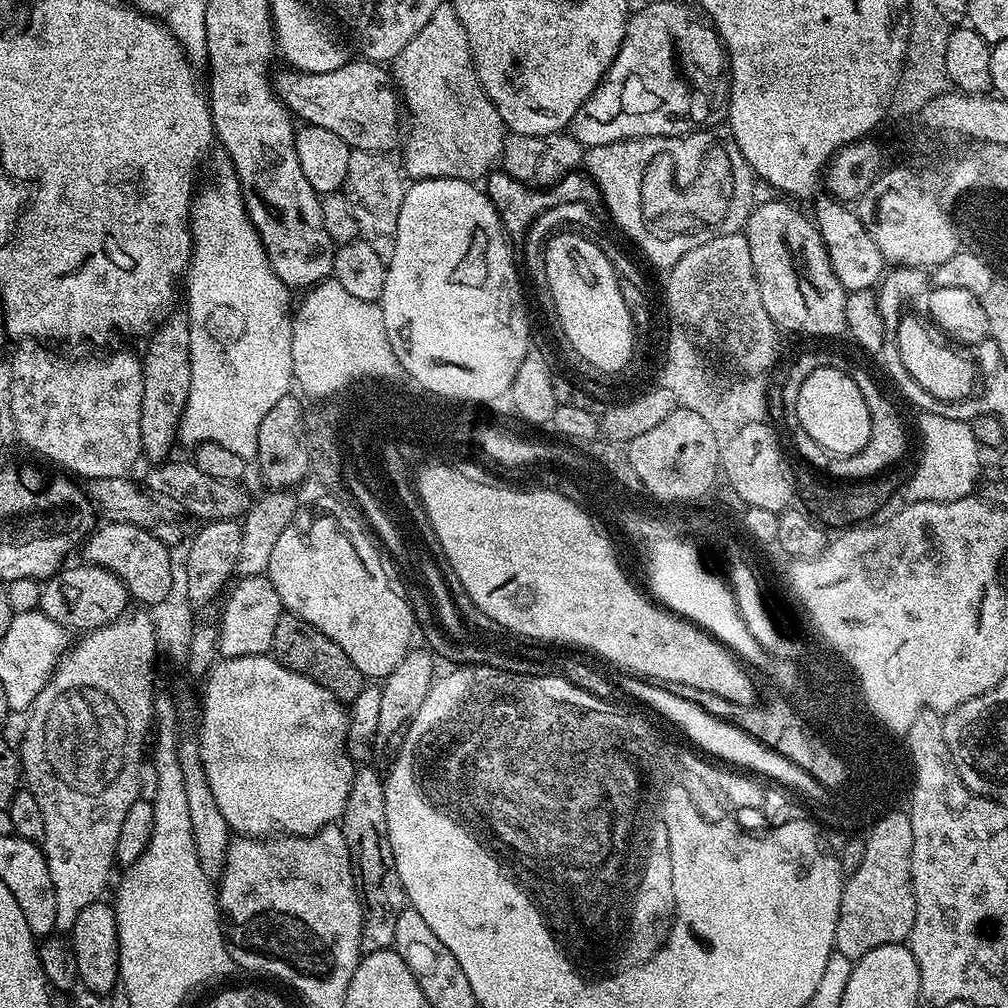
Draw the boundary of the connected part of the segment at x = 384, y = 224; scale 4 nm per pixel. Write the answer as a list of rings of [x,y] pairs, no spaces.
[[[353,150],[346,169],[344,197],[354,210],[360,236],[378,253],[378,258],[388,261],[394,254],[394,242],[398,234],[398,210],[402,210],[402,198],[406,191],[406,176],[387,155],[366,150]]]

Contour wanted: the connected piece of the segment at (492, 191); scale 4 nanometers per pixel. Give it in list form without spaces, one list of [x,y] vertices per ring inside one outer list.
[[[493,170],[486,177],[486,191],[494,210],[500,219],[500,225],[504,228],[504,234],[508,238],[509,245],[525,243],[528,240],[528,232],[533,222],[546,210],[563,204],[584,204],[586,210],[593,212],[600,218],[605,215],[604,199],[599,186],[592,181],[592,177],[584,170],[568,172],[560,181],[548,187],[537,187],[523,180],[510,178],[502,170]]]

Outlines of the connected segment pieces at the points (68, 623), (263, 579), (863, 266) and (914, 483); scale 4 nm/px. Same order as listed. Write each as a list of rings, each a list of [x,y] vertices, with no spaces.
[[[80,562],[77,568],[65,566],[42,584],[39,611],[54,618],[54,622],[58,622],[65,630],[77,628],[77,633],[83,634],[91,632],[93,628],[105,628],[125,615],[129,608],[128,587],[113,572],[99,568],[97,564]]]
[[[267,575],[245,576],[237,579],[231,585],[227,596],[228,601],[224,604],[224,617],[218,620],[220,629],[219,655],[224,658],[265,655],[271,649],[274,626],[278,626],[278,618],[282,615],[278,590],[274,590]]]
[[[821,194],[816,200],[814,223],[826,246],[830,266],[838,282],[842,282],[845,292],[875,289],[886,272],[886,261],[882,250],[878,250],[878,245],[874,243],[874,238],[870,238],[870,230],[866,230],[859,215],[848,208],[851,207],[847,203],[836,200],[833,196]]]
[[[929,412],[919,413],[920,436],[924,439],[924,449],[920,452],[920,461],[916,464],[916,469],[912,472],[912,477],[906,480],[906,492],[908,488],[909,501],[925,500],[926,502],[954,502],[967,496],[973,495],[972,487],[976,484],[976,479],[980,476],[980,455],[982,449],[974,438],[974,430],[967,420],[958,418],[946,418],[940,412],[930,414]]]

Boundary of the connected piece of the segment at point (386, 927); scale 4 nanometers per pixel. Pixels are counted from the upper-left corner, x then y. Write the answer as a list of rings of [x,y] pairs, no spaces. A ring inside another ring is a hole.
[[[360,766],[353,771],[342,817],[344,837],[352,859],[352,873],[360,893],[360,907],[364,909],[360,939],[360,951],[364,954],[393,947],[398,914],[402,914],[406,906],[404,887],[398,878],[386,826],[384,776],[368,767],[372,766]]]

